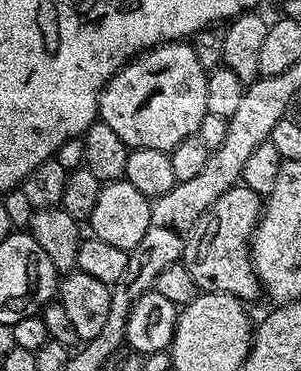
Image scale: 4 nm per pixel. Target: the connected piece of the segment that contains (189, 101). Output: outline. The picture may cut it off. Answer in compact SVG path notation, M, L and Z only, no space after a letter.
M166 42L133 57L105 84L99 105L100 123L111 126L130 150L159 150L170 153L188 136L196 136L199 122L207 115L207 73L199 66L192 43Z

